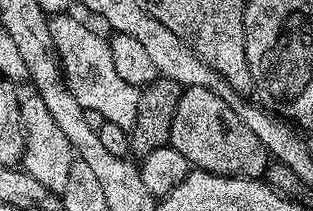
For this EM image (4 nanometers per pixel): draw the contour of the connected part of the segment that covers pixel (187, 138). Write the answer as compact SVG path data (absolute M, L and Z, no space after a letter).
M190 86L184 89L178 100L178 108L174 112L174 124L170 128L168 140L174 149L182 152L182 156L186 156L189 167L205 170L211 174L227 178L263 179L264 173L268 170L270 155L268 149L262 144L262 140L258 140L258 136L254 136L254 132L250 132L250 128L246 128L246 124L242 124L242 120L238 120L238 116L234 116L230 104L226 104L226 100L214 96L214 92L210 92L206 88Z

